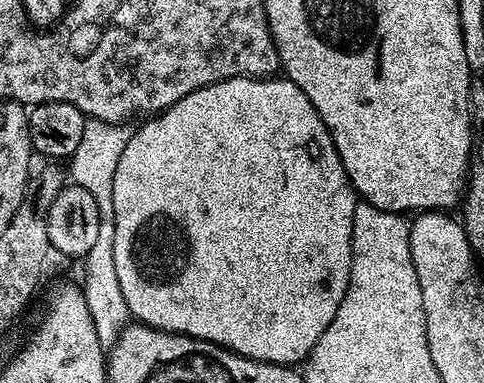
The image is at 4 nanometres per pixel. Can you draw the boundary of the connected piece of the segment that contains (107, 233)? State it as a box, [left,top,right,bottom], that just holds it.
[68,118,132,349]

